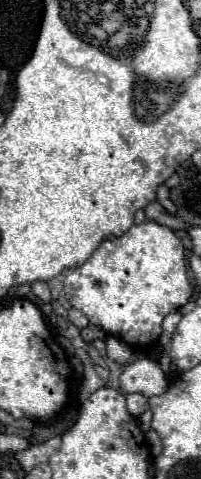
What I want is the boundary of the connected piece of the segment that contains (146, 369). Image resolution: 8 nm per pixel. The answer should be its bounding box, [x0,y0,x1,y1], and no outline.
[120,358,168,398]

